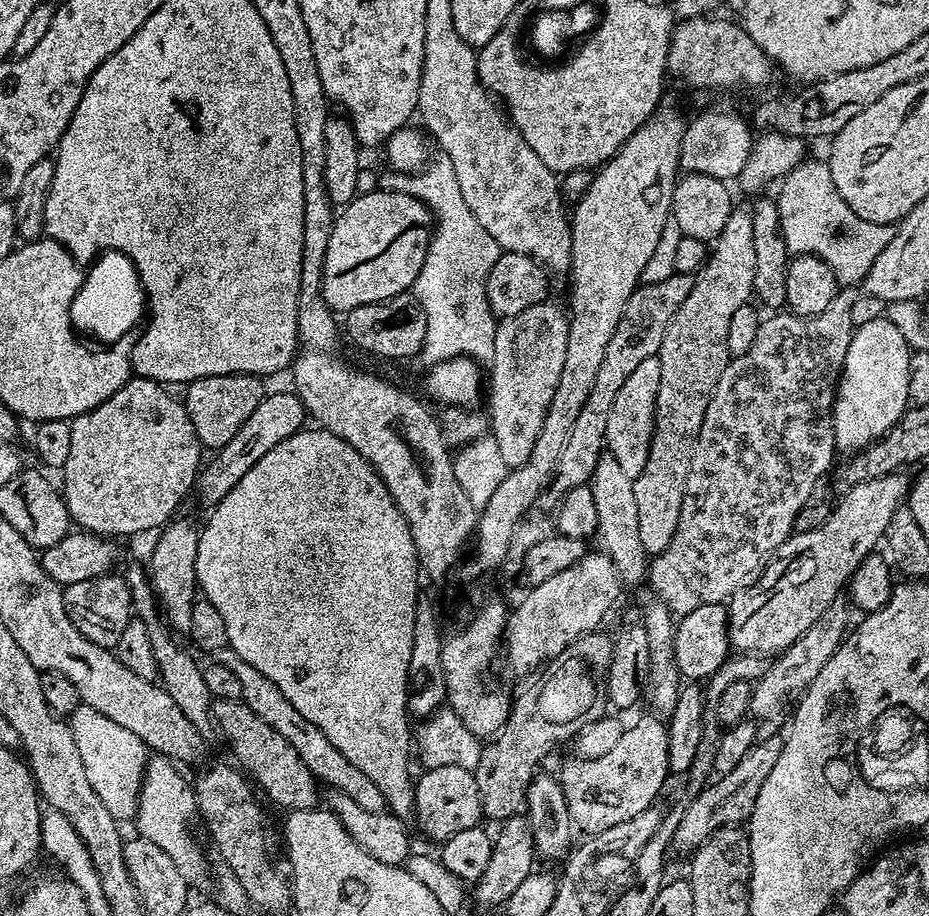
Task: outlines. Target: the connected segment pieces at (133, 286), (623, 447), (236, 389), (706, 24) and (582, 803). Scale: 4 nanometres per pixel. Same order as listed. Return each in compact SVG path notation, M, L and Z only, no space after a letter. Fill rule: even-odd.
M112 249L101 253L87 267L79 289L72 296L68 310L69 323L79 333L88 332L93 335L91 336L93 339L104 344L116 343L129 335L128 332L137 323L137 326L141 323L145 312L146 297L136 267L128 256Z
M656 356L638 362L634 370L622 382L604 421L603 443L607 451L618 462L618 466L634 478L642 470L648 457L648 441L652 439L652 418L656 413L656 390L660 377L660 361Z
M237 374L235 376L203 376L191 381L183 389L182 403L190 422L194 426L194 434L205 449L215 450L226 446L234 434L238 434L238 426L254 414L254 406L266 394L266 388L260 385L261 377L256 374Z
M696 14L672 29L668 42L669 77L677 76L692 88L736 88L745 84L756 88L764 84L774 73L772 59L750 38L750 34L739 23L732 20L707 20L707 15Z
M647 714L625 727L618 742L602 758L572 761L558 772L560 789L566 802L568 819L584 831L593 834L604 831L631 816L641 814L657 802L656 795L670 775L668 766L668 730L663 719Z

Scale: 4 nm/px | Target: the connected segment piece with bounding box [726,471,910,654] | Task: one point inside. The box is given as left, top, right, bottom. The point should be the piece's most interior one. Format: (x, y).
(798, 580)

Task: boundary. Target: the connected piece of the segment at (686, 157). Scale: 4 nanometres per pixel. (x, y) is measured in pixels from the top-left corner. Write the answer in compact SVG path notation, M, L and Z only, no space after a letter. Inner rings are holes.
M716 108L698 113L693 120L689 119L680 143L681 169L685 173L706 174L725 182L735 181L742 166L746 166L746 158L750 158L754 143L753 129L745 117L744 120L736 112L719 112Z

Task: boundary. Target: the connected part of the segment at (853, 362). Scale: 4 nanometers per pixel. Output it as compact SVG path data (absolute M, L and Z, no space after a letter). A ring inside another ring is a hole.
M886 318L874 320L872 322L866 322L865 324L855 325L852 337L850 338L850 344L846 350L846 358L844 359L844 365L840 368L840 379L836 385L836 394L832 401L832 429L834 430L834 438L836 439L837 449L848 451L848 454L855 453L857 450L866 448L868 445L879 440L885 433L894 427L898 421L904 417L905 412L910 407L910 401L908 399L908 379L910 378L910 358L912 352L909 349L906 338L902 338L902 333L898 331L898 326L894 326L894 322L890 322Z

